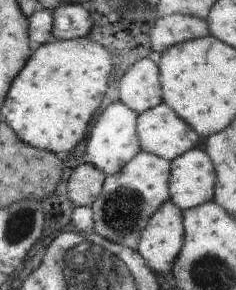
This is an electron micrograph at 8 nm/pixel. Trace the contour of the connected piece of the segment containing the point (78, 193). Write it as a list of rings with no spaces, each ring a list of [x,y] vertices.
[[[92,164],[78,165],[68,181],[68,199],[75,206],[90,207],[98,199],[106,180],[107,177]]]

